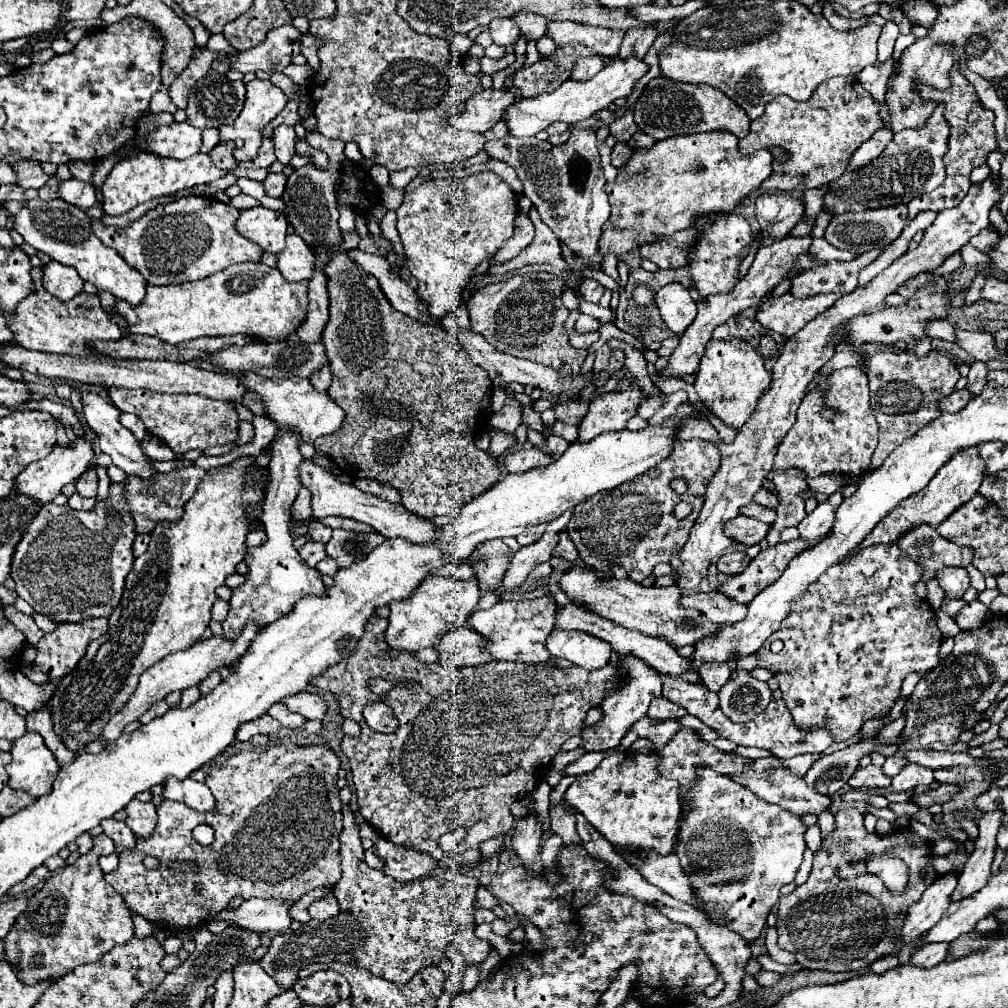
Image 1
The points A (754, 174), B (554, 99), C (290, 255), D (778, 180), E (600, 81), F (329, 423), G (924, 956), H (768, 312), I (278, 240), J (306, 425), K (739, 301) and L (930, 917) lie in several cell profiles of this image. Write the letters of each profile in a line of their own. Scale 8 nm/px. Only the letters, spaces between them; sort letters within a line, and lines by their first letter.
A
B E
C
D
F J
G
H
I
K
L

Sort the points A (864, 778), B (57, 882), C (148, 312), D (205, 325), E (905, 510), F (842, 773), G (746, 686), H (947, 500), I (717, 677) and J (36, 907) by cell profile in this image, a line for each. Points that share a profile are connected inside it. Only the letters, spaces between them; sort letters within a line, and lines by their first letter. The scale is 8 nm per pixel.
A
B J
C D
E H
F
G
I

